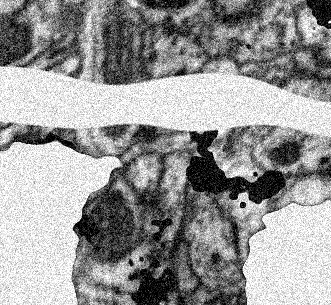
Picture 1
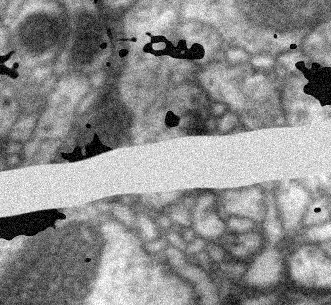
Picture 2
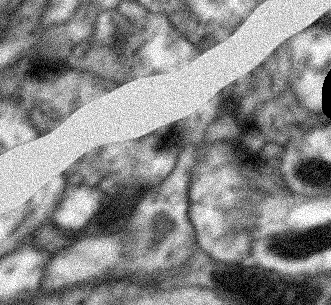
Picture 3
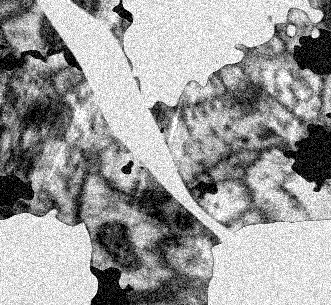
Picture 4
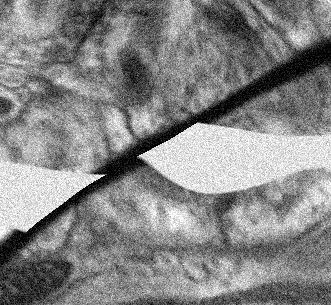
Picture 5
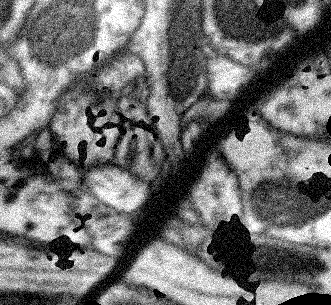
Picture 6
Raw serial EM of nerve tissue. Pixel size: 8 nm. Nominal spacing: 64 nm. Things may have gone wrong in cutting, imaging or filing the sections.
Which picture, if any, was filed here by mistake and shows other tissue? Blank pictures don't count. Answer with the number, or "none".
2

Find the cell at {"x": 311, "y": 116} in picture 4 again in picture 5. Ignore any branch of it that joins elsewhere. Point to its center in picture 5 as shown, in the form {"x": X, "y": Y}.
{"x": 279, "y": 0}

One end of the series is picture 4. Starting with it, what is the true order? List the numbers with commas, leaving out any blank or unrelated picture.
4, 3, 5, 1, 6

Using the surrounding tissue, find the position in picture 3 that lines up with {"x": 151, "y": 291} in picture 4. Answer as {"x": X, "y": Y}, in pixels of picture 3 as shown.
{"x": 132, "y": 282}

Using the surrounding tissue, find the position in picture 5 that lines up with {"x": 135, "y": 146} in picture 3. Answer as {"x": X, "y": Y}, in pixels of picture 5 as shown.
{"x": 171, "y": 66}

